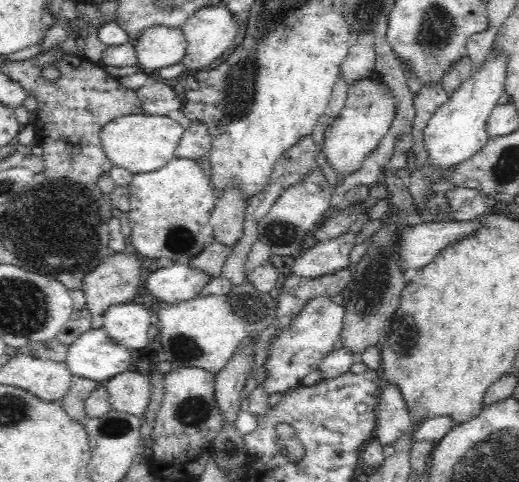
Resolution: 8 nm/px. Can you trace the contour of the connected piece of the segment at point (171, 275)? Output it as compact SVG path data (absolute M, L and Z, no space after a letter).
M176 262L171 267L162 267L149 274L146 281L147 298L153 307L158 303L173 304L186 301L202 293L214 275L196 271L189 264Z

